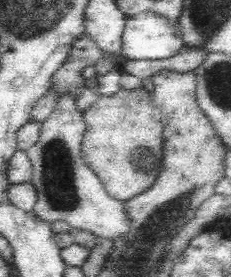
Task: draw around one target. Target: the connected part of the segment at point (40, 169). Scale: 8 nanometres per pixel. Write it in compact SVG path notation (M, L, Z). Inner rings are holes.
M70 94L58 96L50 117L40 123L40 137L27 150L33 164L32 184L36 187L36 215L50 224L62 221L68 227L84 229L95 237L114 240L128 231L128 217L123 215L122 202L110 197L96 173L81 157L85 122Z

